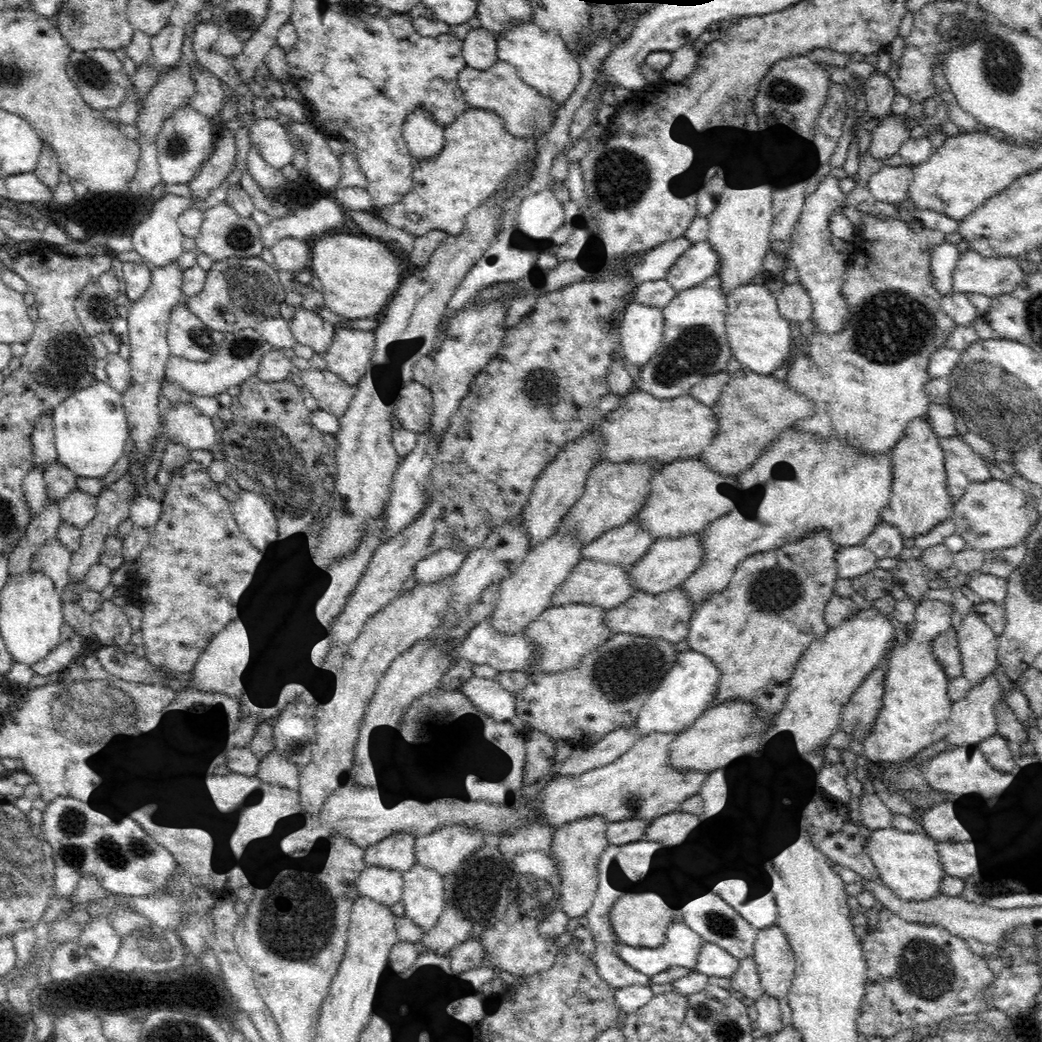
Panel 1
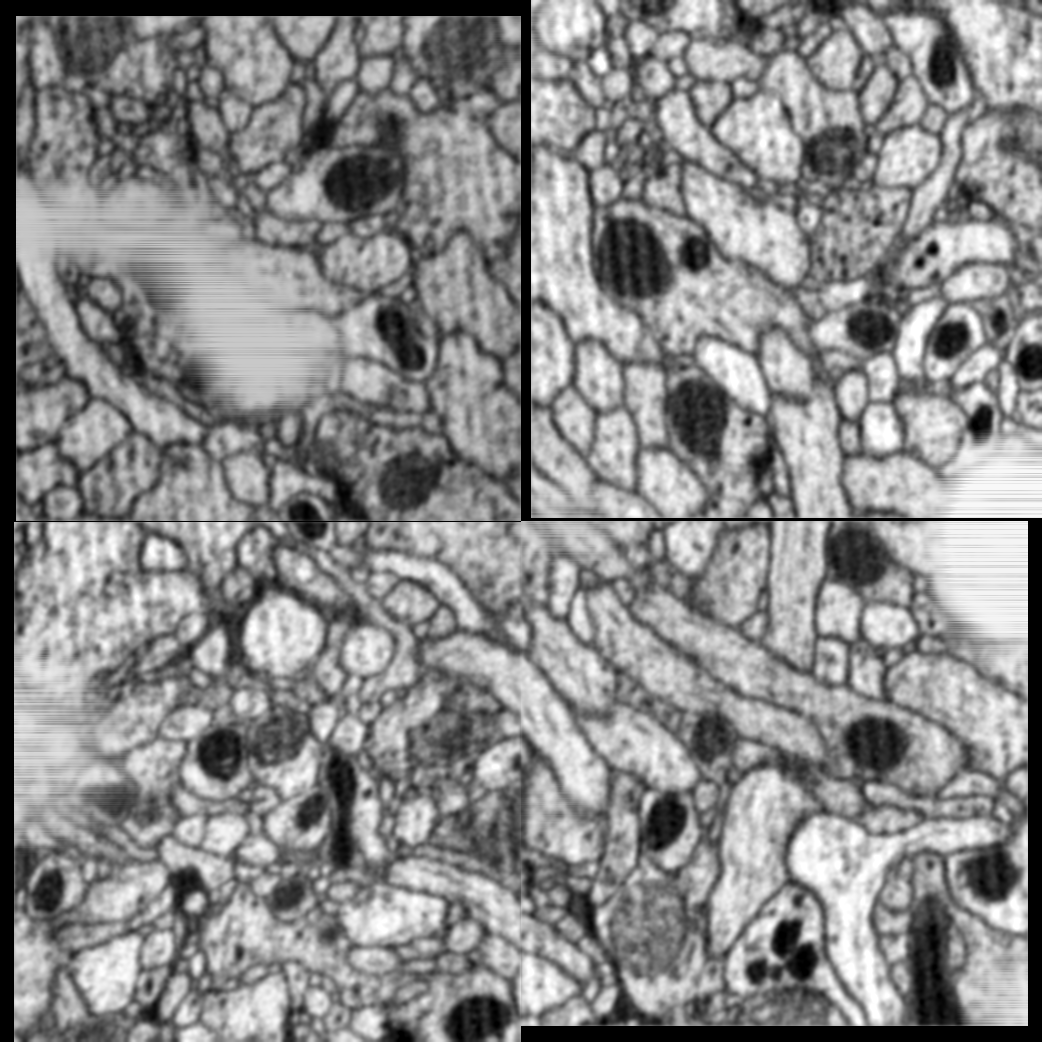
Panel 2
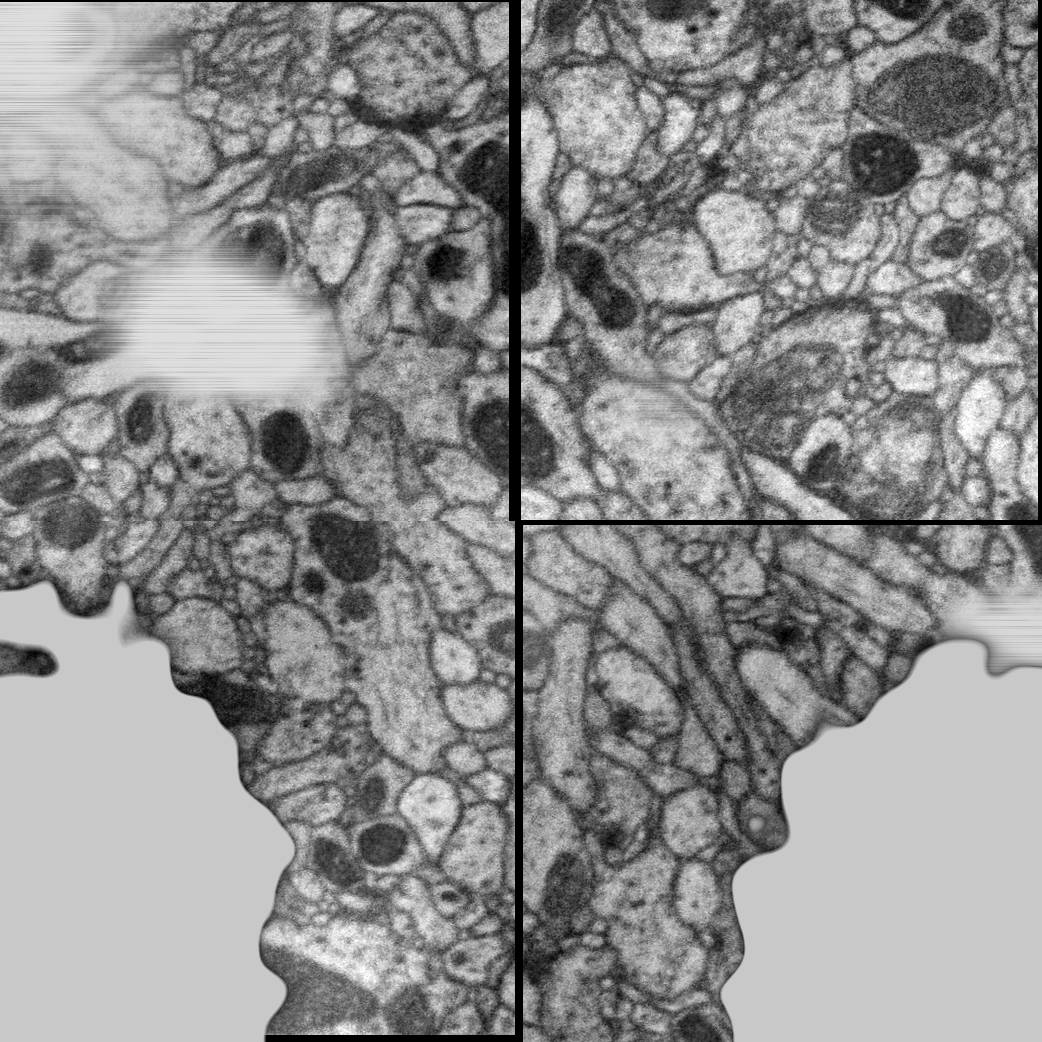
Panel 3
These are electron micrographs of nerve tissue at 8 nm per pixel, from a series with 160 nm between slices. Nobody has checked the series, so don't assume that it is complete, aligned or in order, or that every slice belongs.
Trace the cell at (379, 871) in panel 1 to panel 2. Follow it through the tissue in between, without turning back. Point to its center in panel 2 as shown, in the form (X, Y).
(867, 674)

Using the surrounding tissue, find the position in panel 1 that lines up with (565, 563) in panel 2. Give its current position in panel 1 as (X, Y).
(447, 588)

